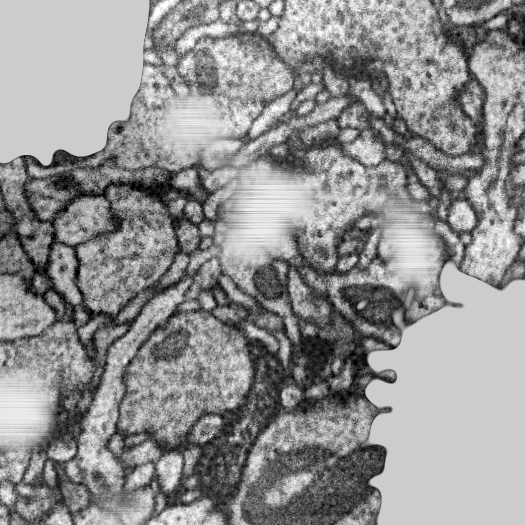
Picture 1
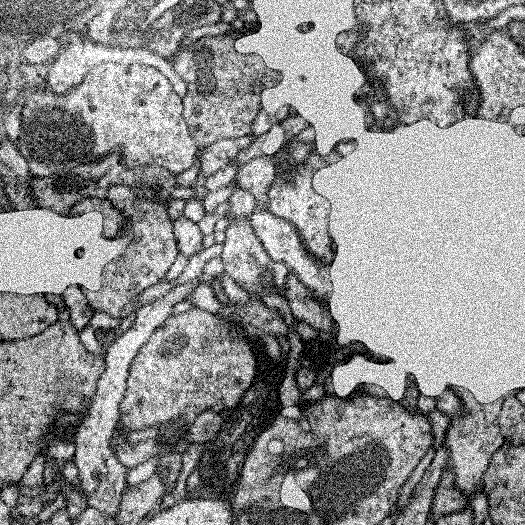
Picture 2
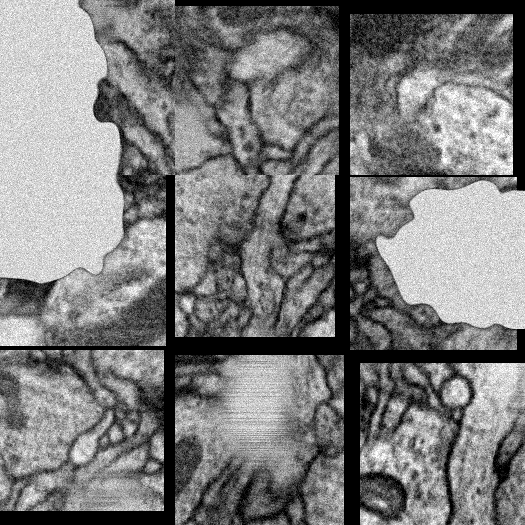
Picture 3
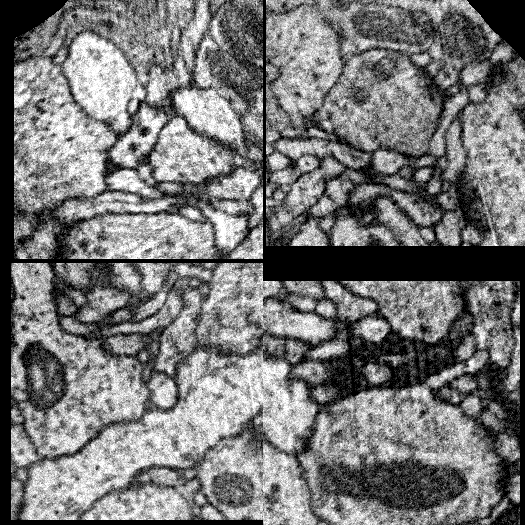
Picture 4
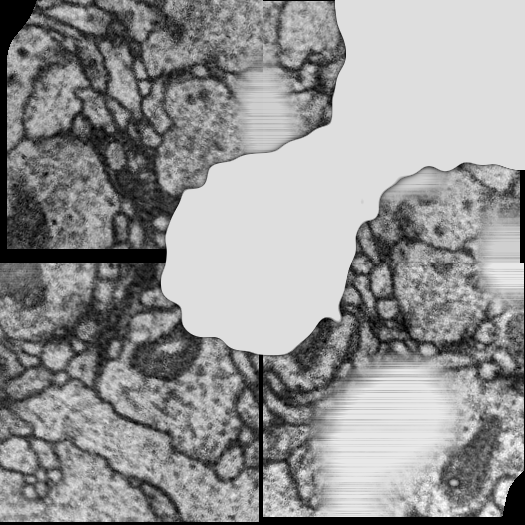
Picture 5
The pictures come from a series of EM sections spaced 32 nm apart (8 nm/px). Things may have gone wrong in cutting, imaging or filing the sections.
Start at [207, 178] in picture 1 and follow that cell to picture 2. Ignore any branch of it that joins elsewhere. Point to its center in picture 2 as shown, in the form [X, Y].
[214, 182]

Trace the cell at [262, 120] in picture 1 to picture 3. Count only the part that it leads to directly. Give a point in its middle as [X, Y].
[85, 448]

